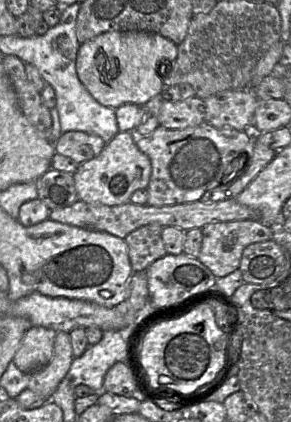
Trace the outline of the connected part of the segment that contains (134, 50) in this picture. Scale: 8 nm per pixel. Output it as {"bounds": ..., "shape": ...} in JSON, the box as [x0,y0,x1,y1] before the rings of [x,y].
{"bounds":[76,30,178,109],"shape":[[[140,30],[109,31],[80,44],[76,58],[76,72],[88,92],[101,105],[113,109],[124,104],[144,105],[164,89],[159,67],[161,63],[173,65],[177,58],[178,45],[164,36]]]}

